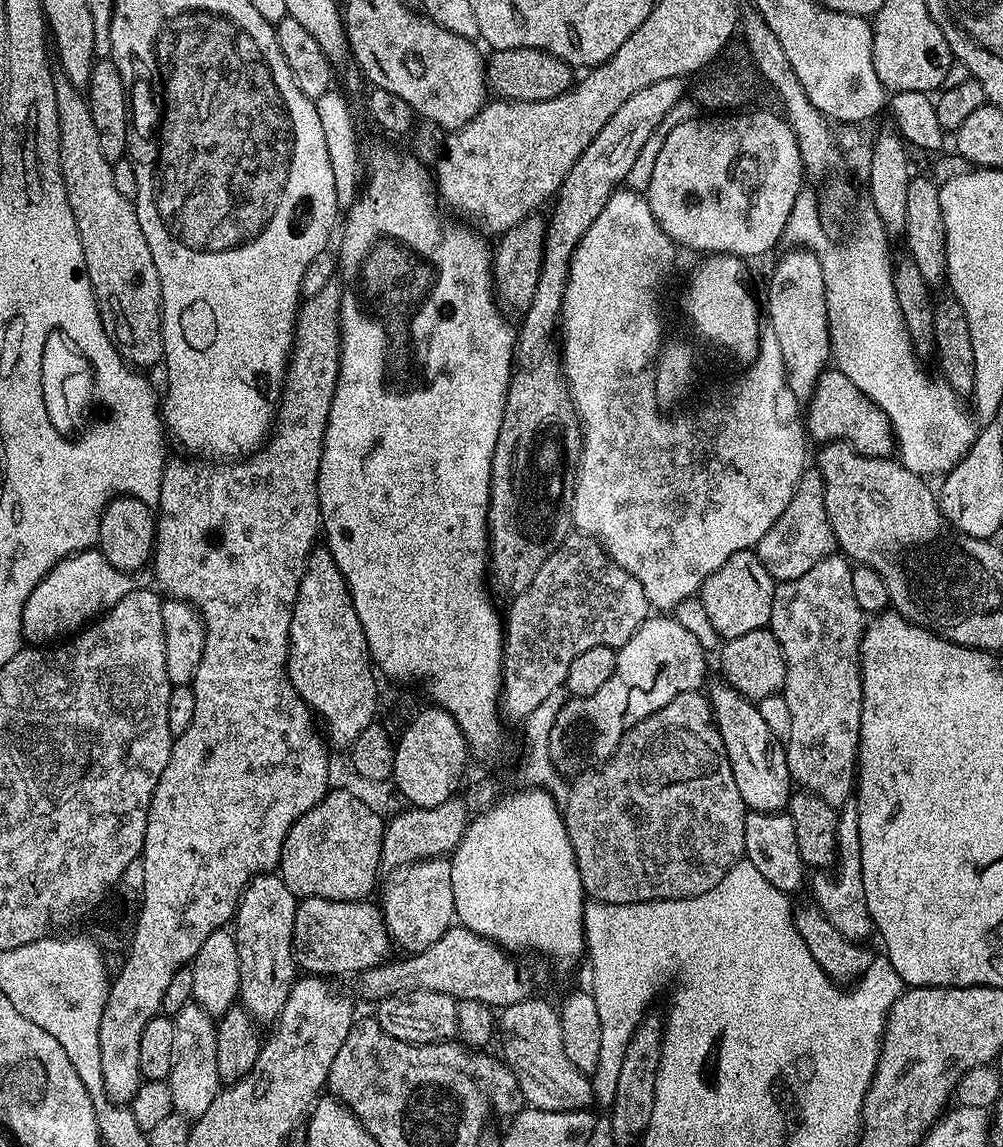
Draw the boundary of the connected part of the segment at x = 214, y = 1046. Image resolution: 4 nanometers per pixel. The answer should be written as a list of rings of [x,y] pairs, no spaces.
[[[193,1002],[177,1012],[174,1026],[174,1062],[167,1081],[170,1095],[174,1098],[174,1109],[189,1118],[206,1114],[210,1102],[221,1090],[218,1074],[218,1042],[216,1041],[216,1020],[206,1010]]]

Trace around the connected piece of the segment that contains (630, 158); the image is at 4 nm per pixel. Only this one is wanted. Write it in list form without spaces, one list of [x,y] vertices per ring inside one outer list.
[[[679,76],[662,78],[662,82],[642,86],[638,94],[630,94],[630,98],[626,98],[626,102],[622,102],[622,106],[614,110],[614,118],[610,118],[610,122],[606,122],[606,126],[598,130],[594,142],[586,146],[570,174],[566,174],[566,178],[560,183],[560,191],[556,193],[551,205],[552,217],[549,215],[546,220],[544,253],[538,284],[534,286],[534,298],[530,298],[527,308],[523,309],[524,321],[516,328],[517,361],[531,362],[541,355],[540,348],[557,327],[570,262],[582,234],[586,234],[594,218],[602,214],[613,192],[627,181],[630,166],[634,166],[638,159],[638,150],[642,150],[642,146],[646,146],[646,138],[650,138],[654,130],[658,130],[658,122],[666,118],[668,111],[678,101],[685,99],[684,84],[685,81]]]

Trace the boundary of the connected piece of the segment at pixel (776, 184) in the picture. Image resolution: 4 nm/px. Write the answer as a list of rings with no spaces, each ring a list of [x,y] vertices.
[[[748,110],[720,114],[717,120],[693,118],[682,122],[666,134],[666,142],[662,142],[662,150],[658,150],[646,199],[658,226],[662,226],[678,246],[697,248],[700,254],[749,258],[764,256],[776,243],[781,243],[790,210],[794,210],[794,202],[806,181],[798,138],[794,138],[794,130],[783,115],[744,111]]]

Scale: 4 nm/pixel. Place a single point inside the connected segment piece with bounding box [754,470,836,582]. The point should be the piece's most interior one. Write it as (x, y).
(801, 536)

